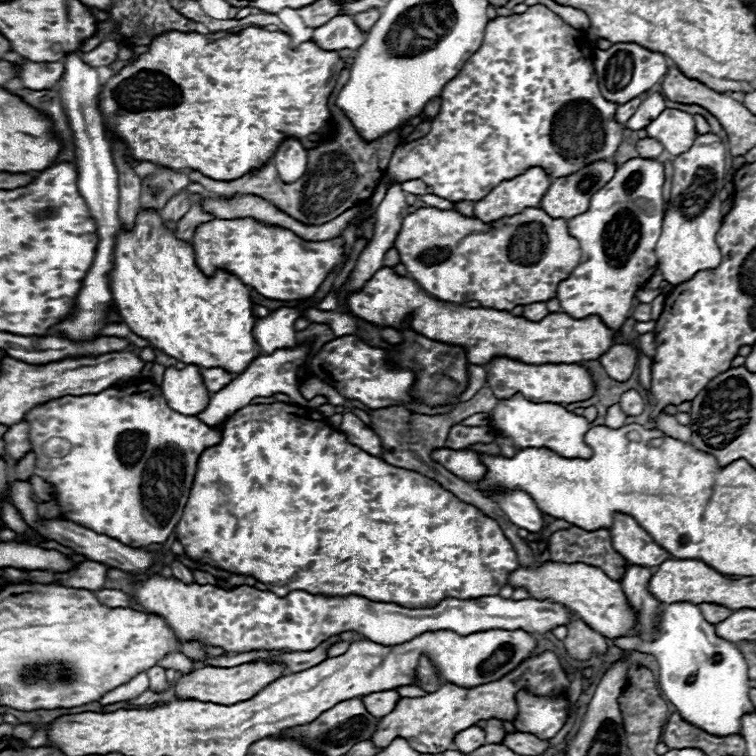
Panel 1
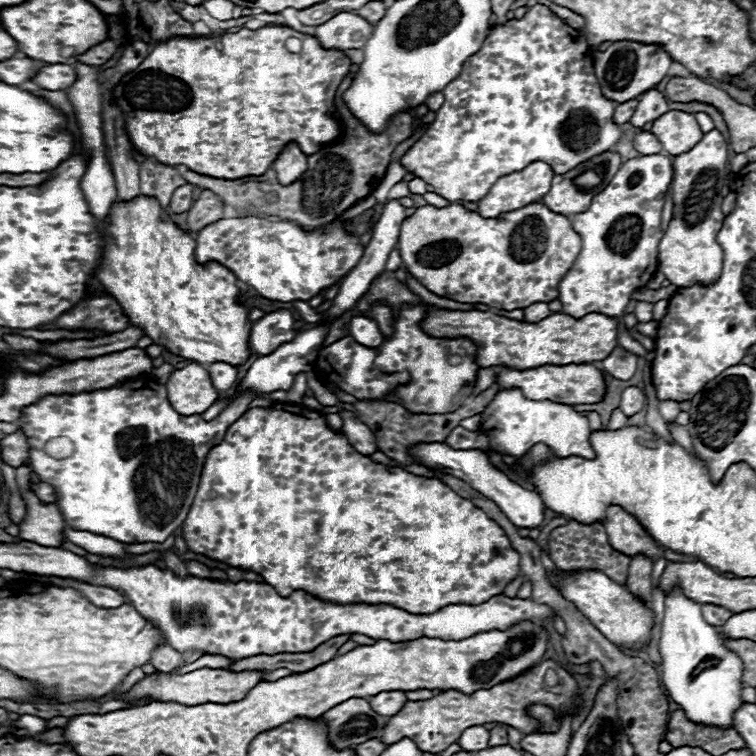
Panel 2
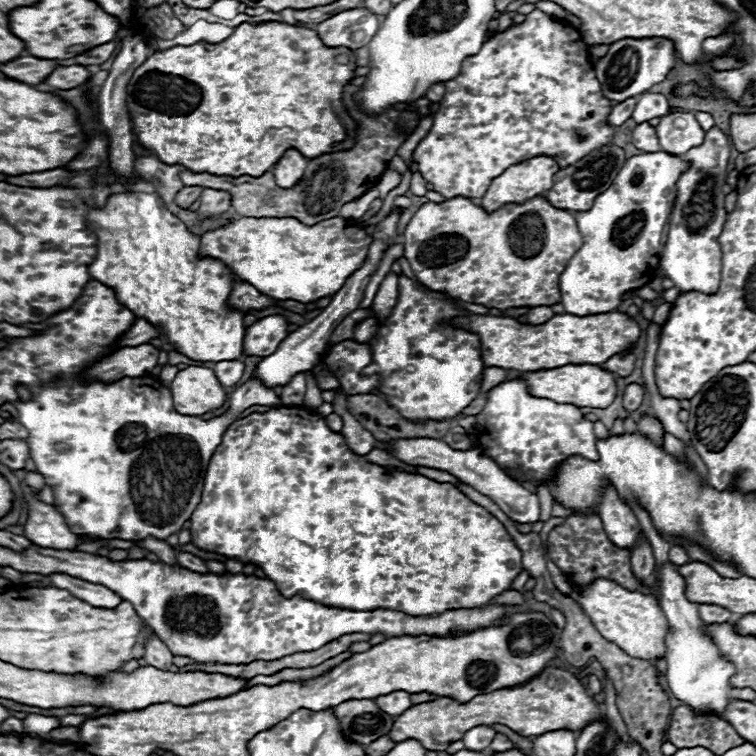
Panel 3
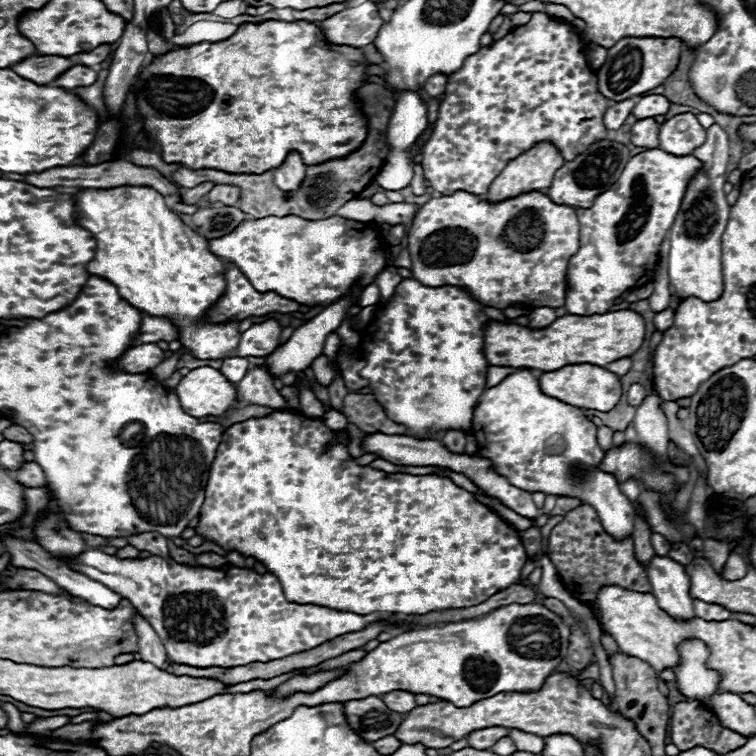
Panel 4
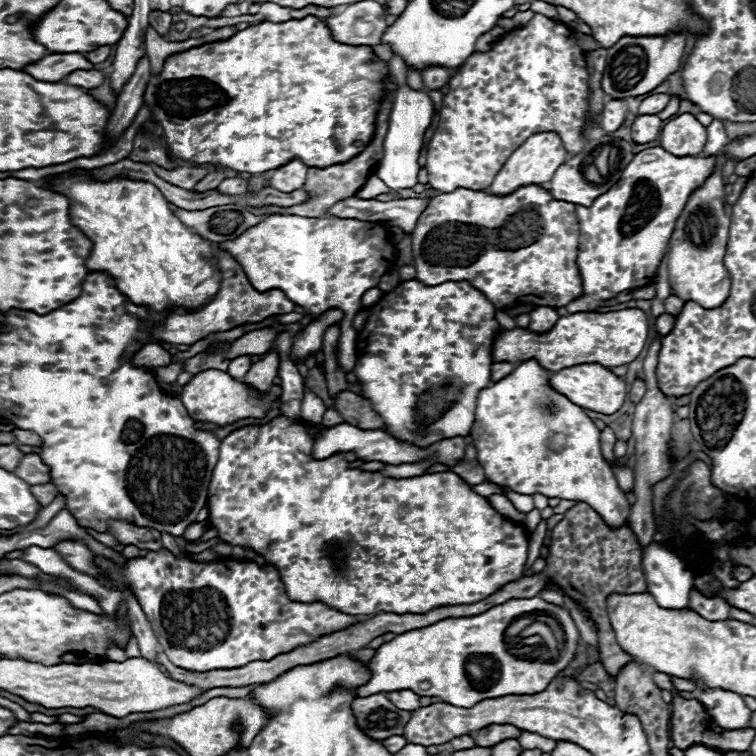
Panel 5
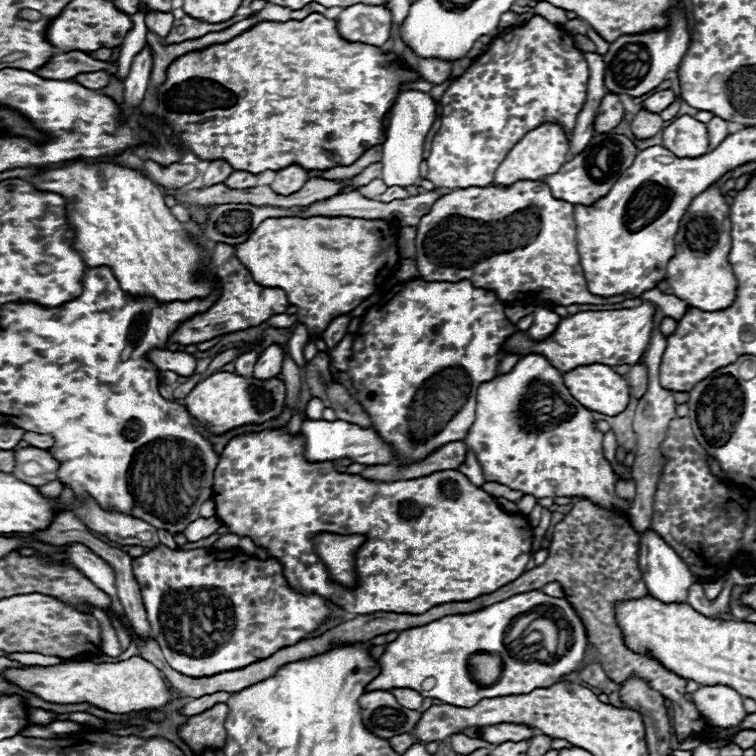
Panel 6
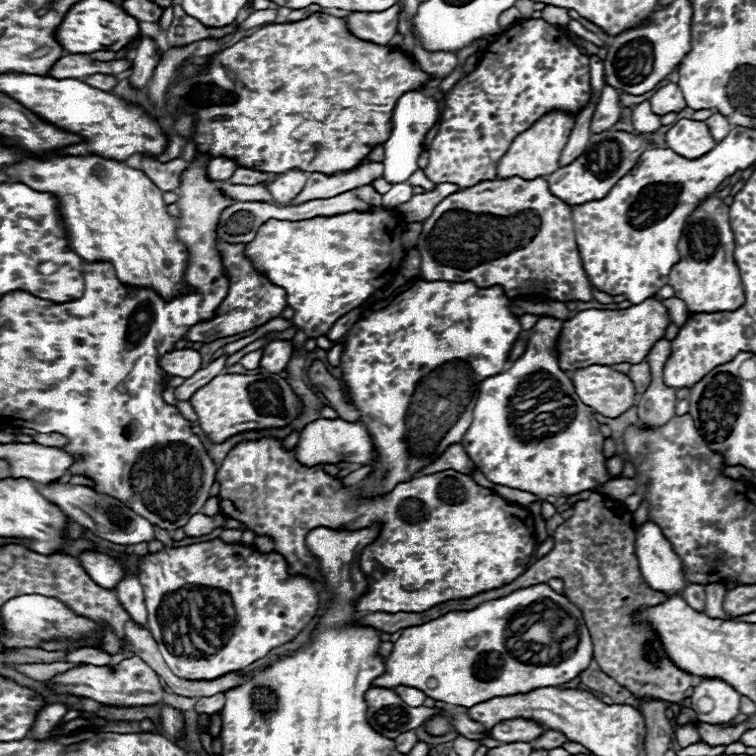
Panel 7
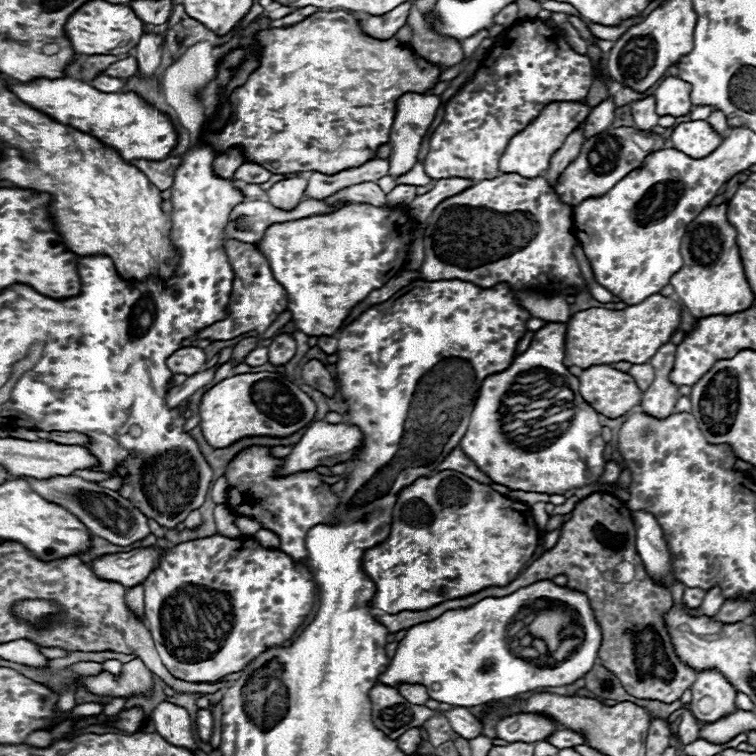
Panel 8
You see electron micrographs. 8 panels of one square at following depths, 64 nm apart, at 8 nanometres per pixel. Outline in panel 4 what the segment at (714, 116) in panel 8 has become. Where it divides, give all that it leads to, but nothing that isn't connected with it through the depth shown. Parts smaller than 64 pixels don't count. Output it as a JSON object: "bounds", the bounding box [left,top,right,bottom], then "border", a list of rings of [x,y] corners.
{"bounds":[668,124,730,302],"border":[[[712,124],[706,130],[706,142],[692,152],[702,162],[704,170],[698,170],[696,176],[688,182],[680,212],[672,228],[668,230],[670,238],[670,252],[668,252],[668,278],[672,290],[678,298],[698,296],[704,302],[720,298],[724,284],[722,284],[722,234],[728,224],[730,206],[726,202],[724,184],[726,184],[726,166],[730,160],[728,152],[728,136],[718,126]]]}

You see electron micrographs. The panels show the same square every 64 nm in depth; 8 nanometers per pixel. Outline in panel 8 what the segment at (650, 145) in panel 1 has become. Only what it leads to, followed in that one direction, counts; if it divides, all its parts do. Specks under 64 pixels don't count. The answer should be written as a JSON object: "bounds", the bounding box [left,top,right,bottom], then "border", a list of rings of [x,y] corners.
{"bounds":[632,96,658,130],"border":[[[648,96],[644,100],[638,100],[638,102],[632,102],[632,118],[634,118],[634,124],[638,130],[652,130],[654,126],[658,126],[658,114],[656,114],[656,102],[654,102],[654,96]]]}

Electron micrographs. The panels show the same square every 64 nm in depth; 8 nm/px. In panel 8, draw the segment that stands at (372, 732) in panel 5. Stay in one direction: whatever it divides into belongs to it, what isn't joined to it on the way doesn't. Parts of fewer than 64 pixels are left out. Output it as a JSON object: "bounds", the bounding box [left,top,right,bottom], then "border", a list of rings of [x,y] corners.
{"bounds":[368,684,440,740],"border":[[[376,684],[368,696],[372,702],[374,726],[392,740],[396,740],[408,728],[420,728],[428,718],[440,714],[426,706],[408,704],[394,686]]]}

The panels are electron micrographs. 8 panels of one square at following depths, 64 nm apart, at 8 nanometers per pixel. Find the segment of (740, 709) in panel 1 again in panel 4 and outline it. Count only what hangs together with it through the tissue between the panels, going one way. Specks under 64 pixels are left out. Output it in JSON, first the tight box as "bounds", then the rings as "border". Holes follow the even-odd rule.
{"bounds":[648,556,722,706],"border":[[[654,556],[648,572],[648,582],[658,606],[668,612],[674,620],[692,620],[694,602],[690,598],[690,578],[684,566],[668,556]],[[692,638],[680,642],[676,650],[680,654],[680,664],[678,668],[674,668],[678,692],[690,700],[710,706],[710,698],[722,692],[722,674],[706,666],[710,658],[710,648],[702,640]]]}

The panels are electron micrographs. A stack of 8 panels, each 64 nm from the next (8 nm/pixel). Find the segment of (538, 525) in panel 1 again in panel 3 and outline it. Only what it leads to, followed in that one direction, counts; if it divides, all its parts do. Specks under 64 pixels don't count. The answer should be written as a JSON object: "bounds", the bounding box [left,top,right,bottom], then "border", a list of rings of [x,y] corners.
{"bounds":[394,438,540,524],"border":[[[410,438],[410,440],[400,440],[394,444],[394,454],[396,458],[400,458],[406,464],[412,466],[428,466],[428,468],[436,468],[436,470],[444,470],[450,472],[452,476],[456,476],[458,480],[462,480],[464,484],[472,486],[474,490],[478,490],[480,494],[492,498],[504,514],[508,514],[514,522],[518,524],[534,524],[540,520],[540,504],[536,494],[528,492],[524,486],[520,486],[516,480],[512,480],[510,476],[506,476],[500,466],[490,458],[484,456],[484,452],[480,448],[474,450],[452,450],[446,442],[442,440],[432,440],[432,438]]]}

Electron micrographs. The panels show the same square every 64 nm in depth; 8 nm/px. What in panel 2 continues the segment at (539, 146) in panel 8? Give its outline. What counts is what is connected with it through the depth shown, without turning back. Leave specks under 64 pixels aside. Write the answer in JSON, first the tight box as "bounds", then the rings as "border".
{"bounds":[478,162,552,218],"border":[[[532,162],[528,168],[502,176],[490,188],[484,200],[478,200],[478,214],[482,218],[496,218],[504,212],[536,204],[544,198],[552,184],[552,168],[544,162]]]}

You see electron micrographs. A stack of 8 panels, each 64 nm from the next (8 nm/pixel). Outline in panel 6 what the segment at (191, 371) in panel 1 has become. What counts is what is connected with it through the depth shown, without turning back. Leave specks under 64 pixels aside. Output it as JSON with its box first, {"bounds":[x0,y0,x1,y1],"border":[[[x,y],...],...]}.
{"bounds":[184,372,286,434],"border":[[[216,372],[208,378],[200,380],[190,394],[184,398],[184,406],[188,412],[200,420],[214,434],[224,434],[242,424],[262,424],[266,420],[276,418],[284,410],[286,388],[278,378],[270,378],[268,382],[258,382],[254,378],[236,376],[232,372]]]}

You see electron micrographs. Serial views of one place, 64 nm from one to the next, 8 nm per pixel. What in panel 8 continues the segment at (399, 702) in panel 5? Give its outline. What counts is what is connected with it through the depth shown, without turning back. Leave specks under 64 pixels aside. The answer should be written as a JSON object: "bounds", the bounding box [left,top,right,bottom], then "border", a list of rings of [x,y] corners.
{"bounds":[398,684,428,706],"border":[[[400,684],[400,686],[398,686],[398,692],[400,692],[410,704],[422,706],[422,704],[428,700],[428,692],[426,692],[426,688],[420,686],[420,684]]]}

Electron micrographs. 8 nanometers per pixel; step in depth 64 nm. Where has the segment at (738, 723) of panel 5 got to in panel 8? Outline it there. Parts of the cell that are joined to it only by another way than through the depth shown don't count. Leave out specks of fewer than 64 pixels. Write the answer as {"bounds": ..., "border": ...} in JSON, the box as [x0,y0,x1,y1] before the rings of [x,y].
{"bounds":[690,670,736,722],"border":[[[716,670],[700,672],[690,690],[690,712],[700,722],[716,722],[736,712],[736,690]]]}

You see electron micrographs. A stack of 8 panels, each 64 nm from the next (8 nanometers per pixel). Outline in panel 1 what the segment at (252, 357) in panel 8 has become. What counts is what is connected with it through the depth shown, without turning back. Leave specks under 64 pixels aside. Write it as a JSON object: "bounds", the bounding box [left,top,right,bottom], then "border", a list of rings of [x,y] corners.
{"bounds":[200,368,234,394],"border":[[[204,368],[200,372],[202,380],[204,380],[204,386],[208,390],[208,394],[212,392],[218,392],[220,388],[224,388],[224,384],[228,384],[234,376],[230,376],[228,372],[224,372],[222,368]]]}

